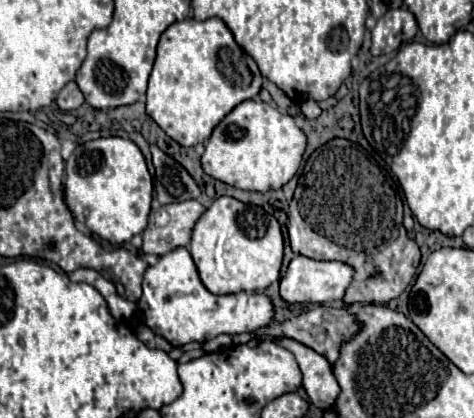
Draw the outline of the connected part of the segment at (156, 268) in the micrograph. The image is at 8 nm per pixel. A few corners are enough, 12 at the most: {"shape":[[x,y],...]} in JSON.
{"shape":[[186,248],[144,272],[138,314],[172,346],[254,332],[266,294],[216,296]]}

